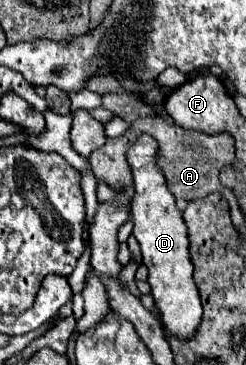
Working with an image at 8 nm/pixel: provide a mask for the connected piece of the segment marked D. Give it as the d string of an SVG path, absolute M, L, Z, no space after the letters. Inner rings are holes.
M141 135L127 151L127 161L135 177L135 195L131 199L131 219L135 223L133 235L141 245L143 263L149 269L147 283L151 285L151 295L155 299L155 309L159 313L157 317L163 323L163 329L181 341L189 341L199 331L203 309L193 281L194 266L189 259L189 241L183 213L177 209L175 197L169 193L165 177L155 165L155 153L155 141L149 135Z

